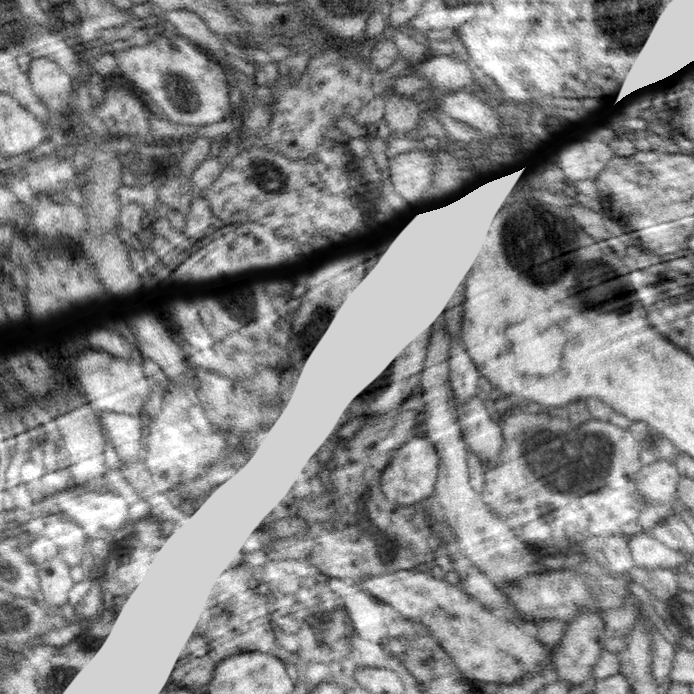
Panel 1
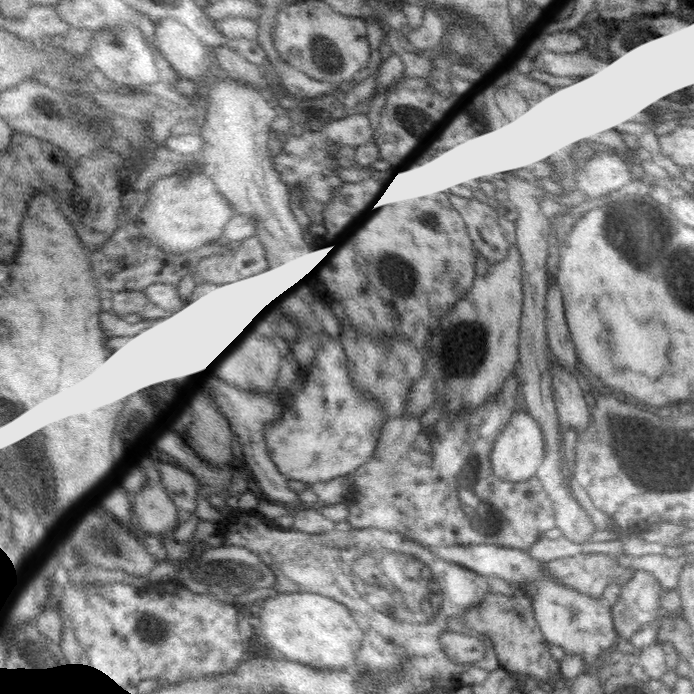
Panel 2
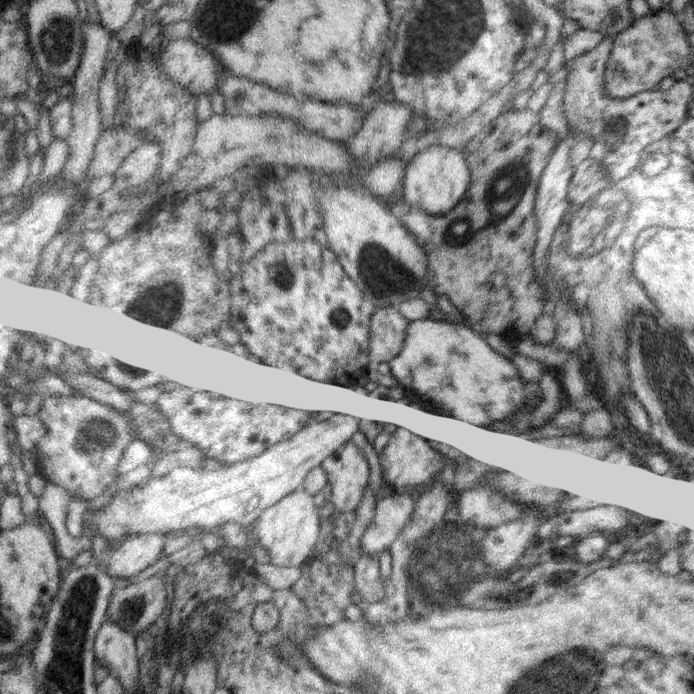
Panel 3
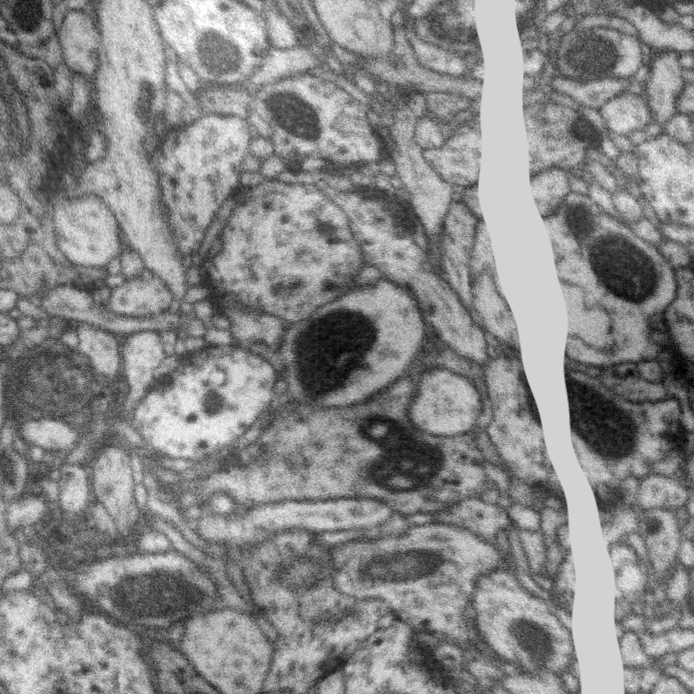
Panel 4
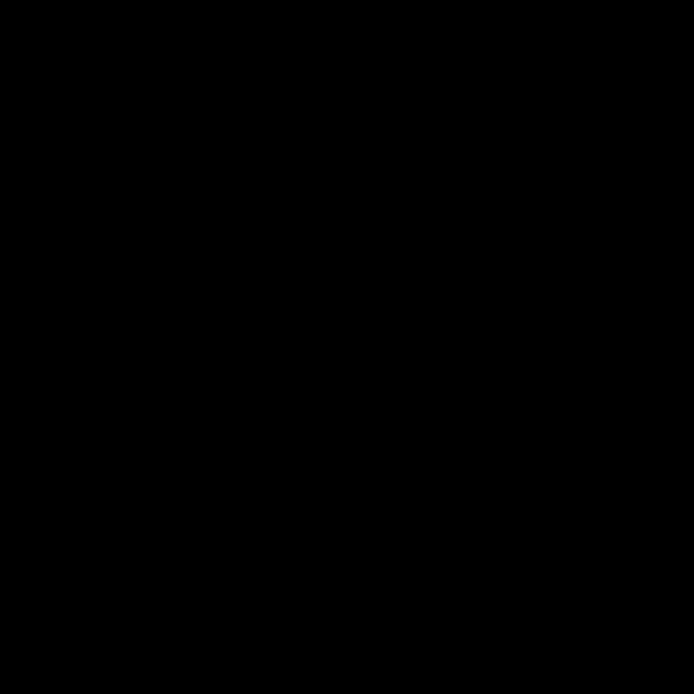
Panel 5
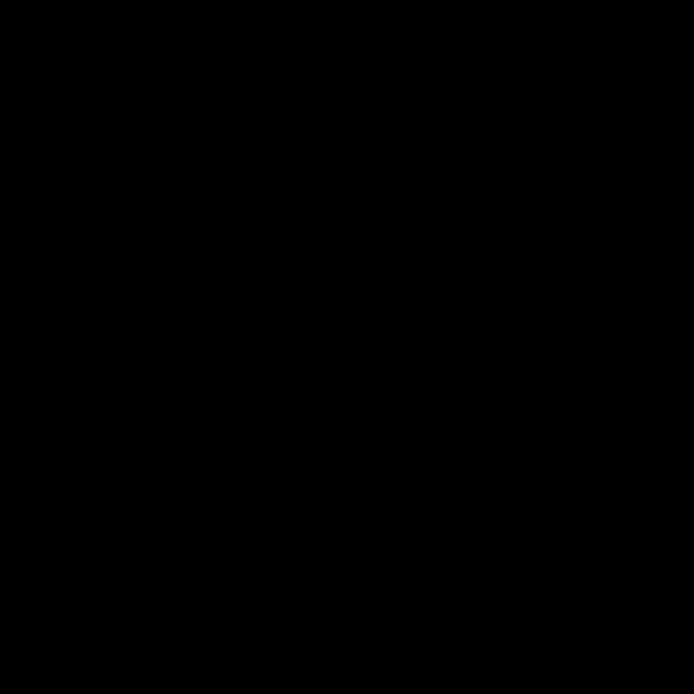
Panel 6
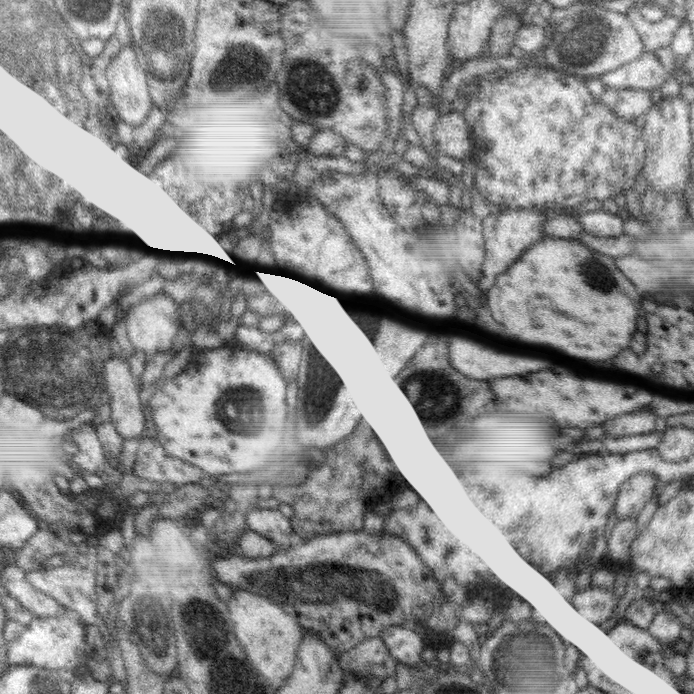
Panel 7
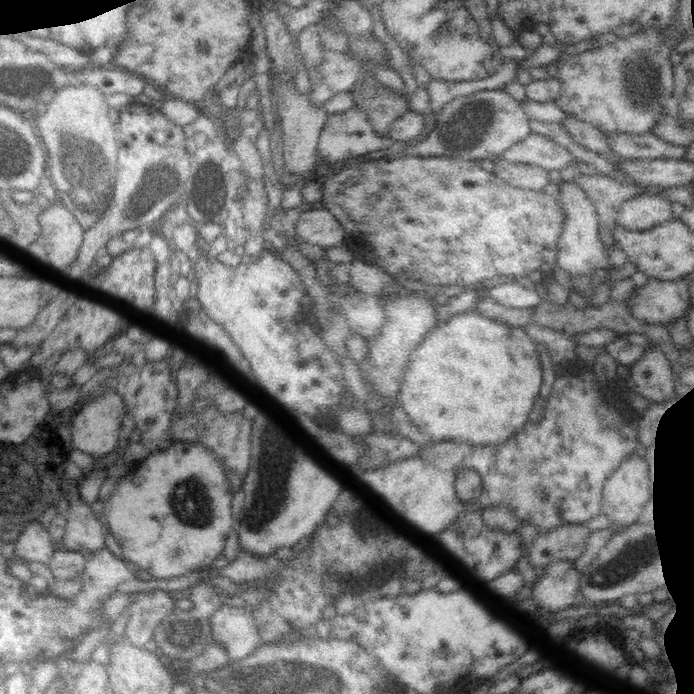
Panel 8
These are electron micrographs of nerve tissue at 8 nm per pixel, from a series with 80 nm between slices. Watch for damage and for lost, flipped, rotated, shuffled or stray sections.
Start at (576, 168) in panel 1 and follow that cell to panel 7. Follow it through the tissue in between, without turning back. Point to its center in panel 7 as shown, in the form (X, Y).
(627, 105)

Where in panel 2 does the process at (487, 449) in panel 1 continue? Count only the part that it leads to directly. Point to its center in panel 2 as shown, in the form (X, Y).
(571, 406)

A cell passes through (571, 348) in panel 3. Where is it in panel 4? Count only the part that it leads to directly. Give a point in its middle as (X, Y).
(365, 514)

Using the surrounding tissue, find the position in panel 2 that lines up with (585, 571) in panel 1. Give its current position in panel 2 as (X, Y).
(651, 551)

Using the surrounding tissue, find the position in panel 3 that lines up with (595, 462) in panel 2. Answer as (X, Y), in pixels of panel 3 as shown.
(460, 84)

